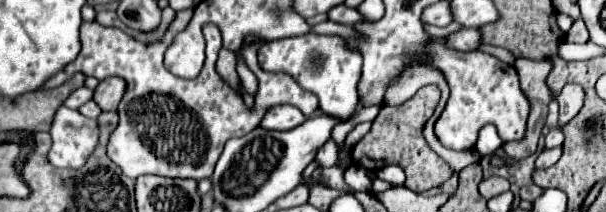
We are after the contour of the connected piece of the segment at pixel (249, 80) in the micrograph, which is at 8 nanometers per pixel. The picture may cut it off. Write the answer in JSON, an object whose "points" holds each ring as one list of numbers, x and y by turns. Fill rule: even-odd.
{"points":[[239,57,239,75,241,75,241,83,243,83,243,89,249,93,249,95,253,95,255,97,255,93,257,93,257,77,245,67,245,63,243,63,243,59]]}

